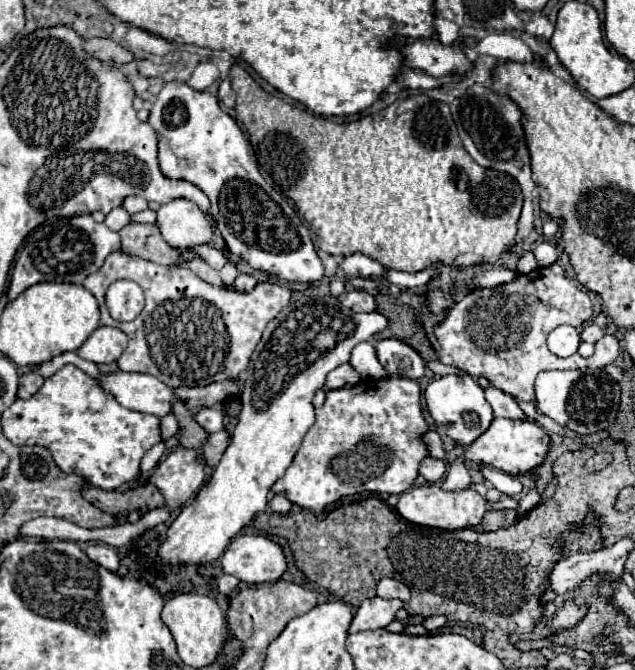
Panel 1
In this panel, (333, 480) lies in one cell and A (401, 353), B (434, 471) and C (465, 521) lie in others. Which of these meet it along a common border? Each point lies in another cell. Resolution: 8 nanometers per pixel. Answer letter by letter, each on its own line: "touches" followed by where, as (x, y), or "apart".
A: touches (403, 376)
B: touches (419, 465)
C: touches (407, 489)

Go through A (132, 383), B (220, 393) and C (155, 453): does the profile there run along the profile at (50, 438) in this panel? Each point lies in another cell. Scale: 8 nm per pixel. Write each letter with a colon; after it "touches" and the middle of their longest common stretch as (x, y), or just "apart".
A: touches (122, 404)
B: apart
C: touches (145, 453)

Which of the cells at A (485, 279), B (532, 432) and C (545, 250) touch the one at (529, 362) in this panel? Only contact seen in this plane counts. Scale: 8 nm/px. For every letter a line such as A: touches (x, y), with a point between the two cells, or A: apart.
A: touches (495, 286)
B: apart
C: touches (550, 264)

